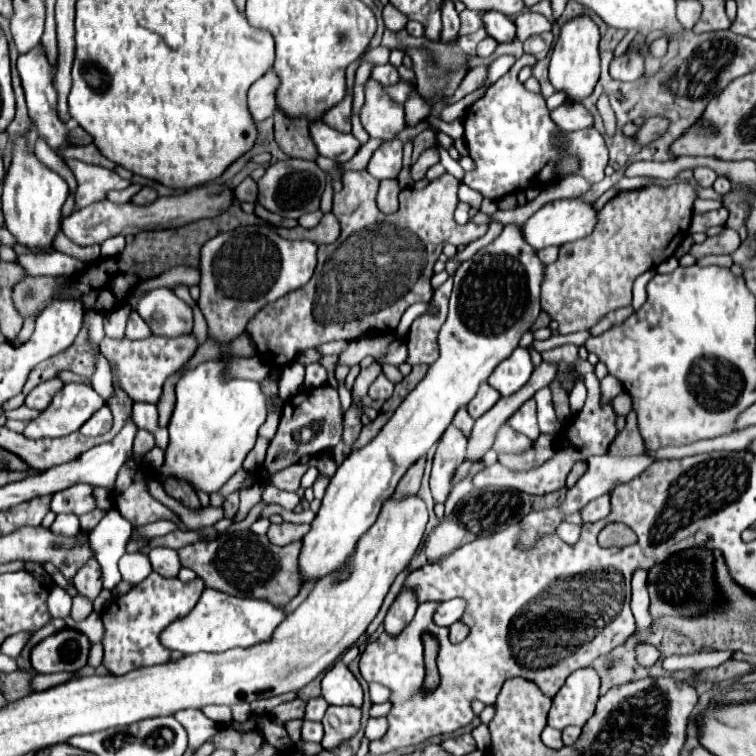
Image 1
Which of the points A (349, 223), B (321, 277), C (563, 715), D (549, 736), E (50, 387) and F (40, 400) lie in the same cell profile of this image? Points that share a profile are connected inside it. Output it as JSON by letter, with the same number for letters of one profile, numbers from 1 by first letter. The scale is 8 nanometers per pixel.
{"A":1,"B":1,"C":2,"D":3,"E":4,"F":4}

